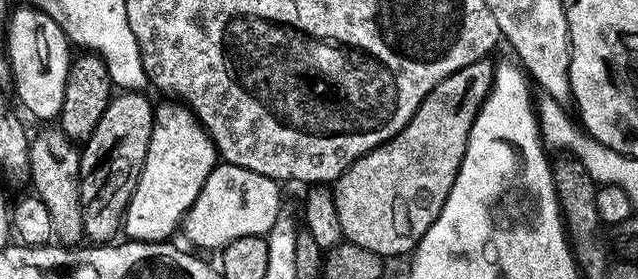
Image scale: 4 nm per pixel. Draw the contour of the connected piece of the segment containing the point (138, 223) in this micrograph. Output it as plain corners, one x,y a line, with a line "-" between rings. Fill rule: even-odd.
170,104
174,106
157,107
154,116
154,139
148,152
146,167
138,187
134,193
134,200
124,223
124,234
127,239
136,242
148,242
151,244
166,244
171,241
174,233
179,233
180,227
185,223
187,214
196,204
200,192
206,181
212,176
214,169
220,165
218,147
210,138
210,133
203,128
194,111
182,104

